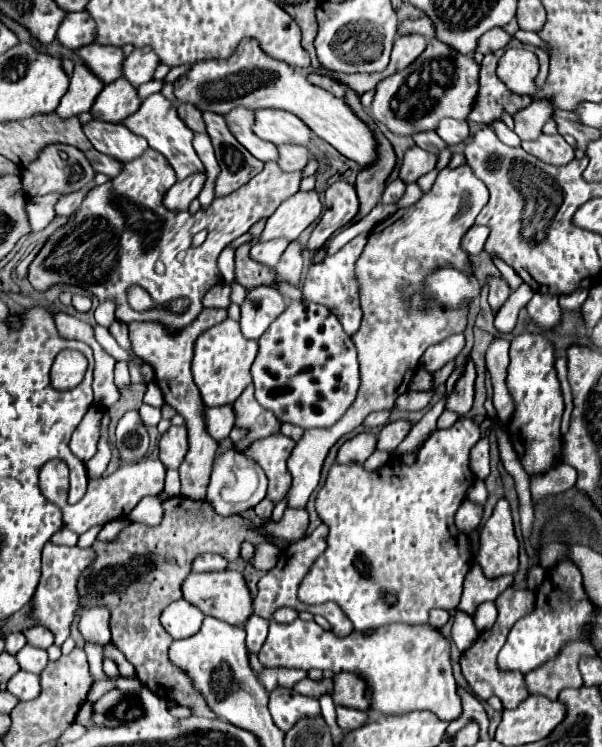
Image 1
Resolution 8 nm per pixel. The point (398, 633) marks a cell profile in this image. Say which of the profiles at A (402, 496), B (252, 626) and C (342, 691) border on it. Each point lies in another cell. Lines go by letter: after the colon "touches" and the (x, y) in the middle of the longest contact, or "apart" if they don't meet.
A: touches (400, 622)
B: touches (265, 639)
C: touches (361, 678)

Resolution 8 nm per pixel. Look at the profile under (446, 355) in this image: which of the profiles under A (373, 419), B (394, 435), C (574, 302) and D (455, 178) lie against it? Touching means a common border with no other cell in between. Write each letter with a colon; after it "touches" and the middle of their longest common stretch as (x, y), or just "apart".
A: apart
B: apart
C: apart
D: touches (435, 343)

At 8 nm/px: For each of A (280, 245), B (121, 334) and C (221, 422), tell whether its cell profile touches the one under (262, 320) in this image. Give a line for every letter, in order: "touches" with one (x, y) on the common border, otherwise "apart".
A: apart
B: apart
C: apart

